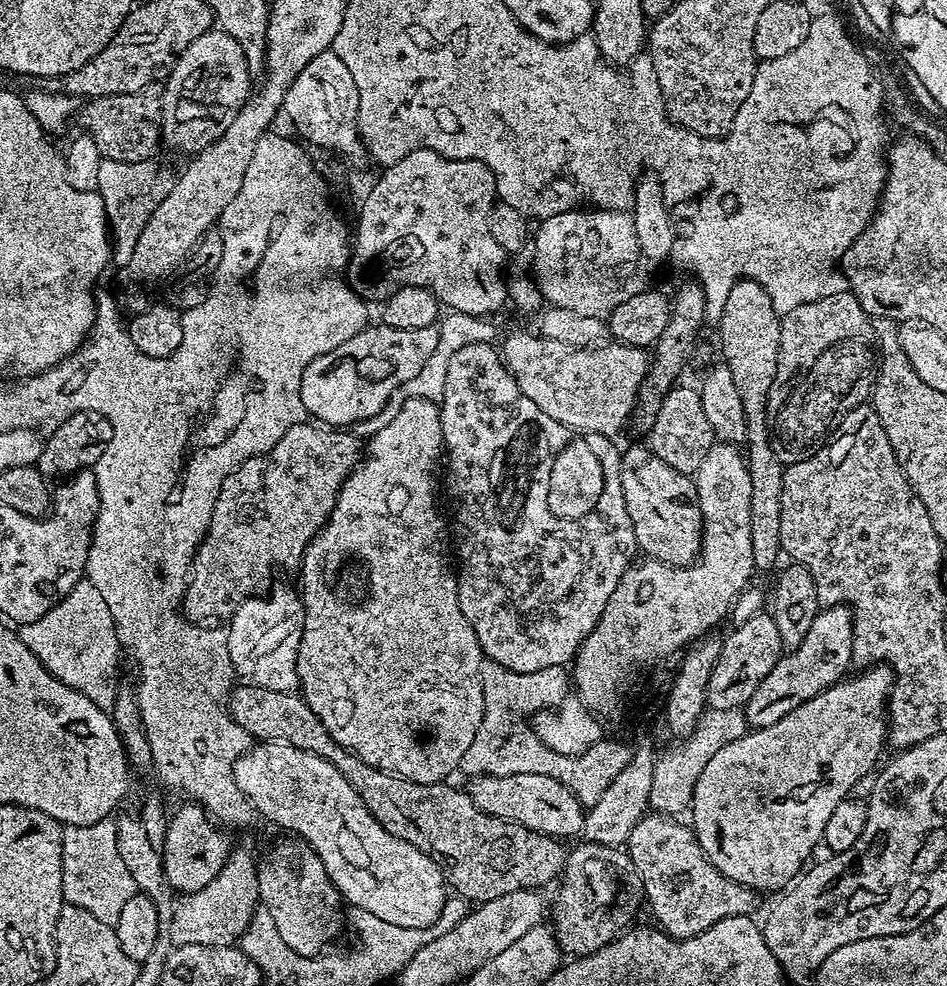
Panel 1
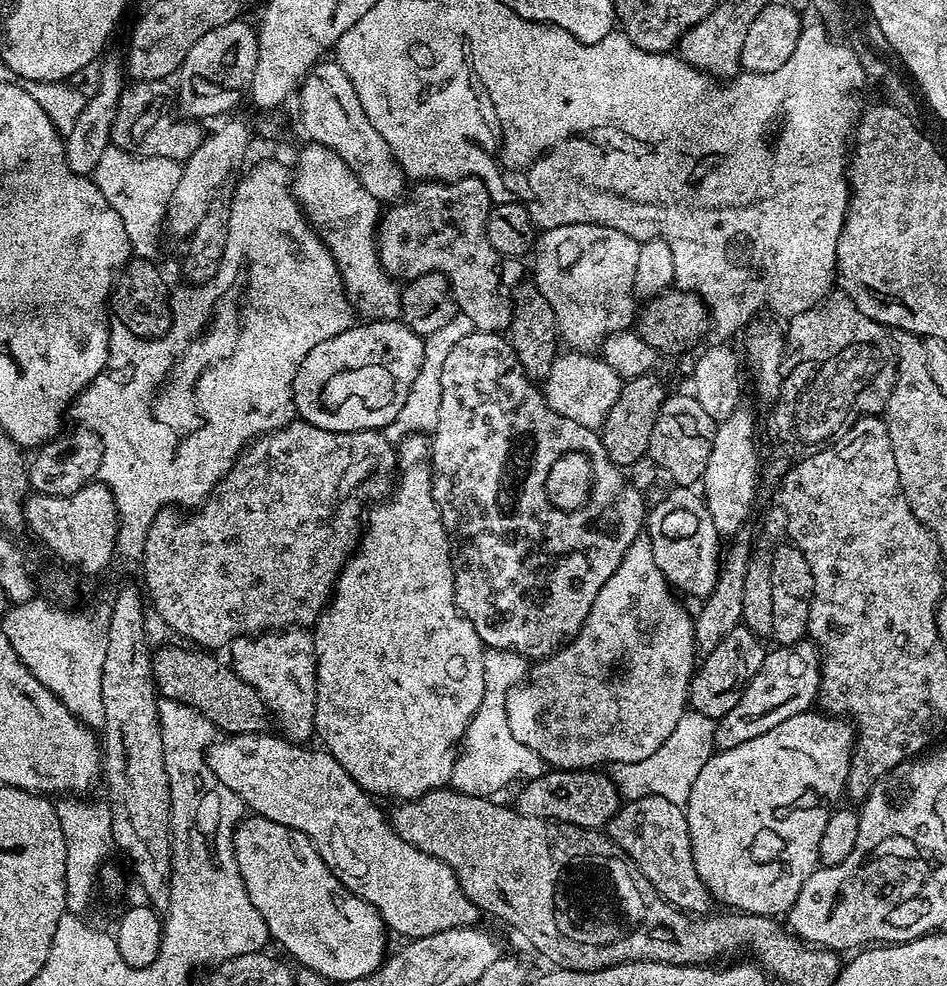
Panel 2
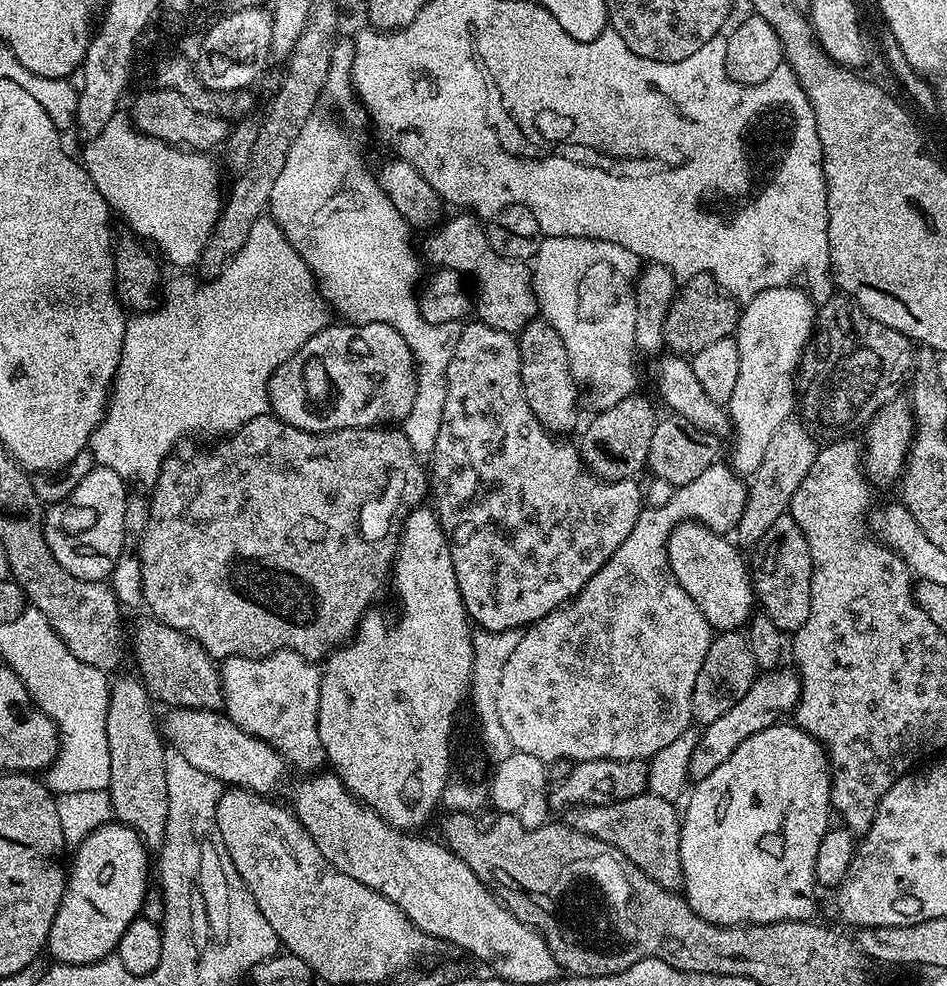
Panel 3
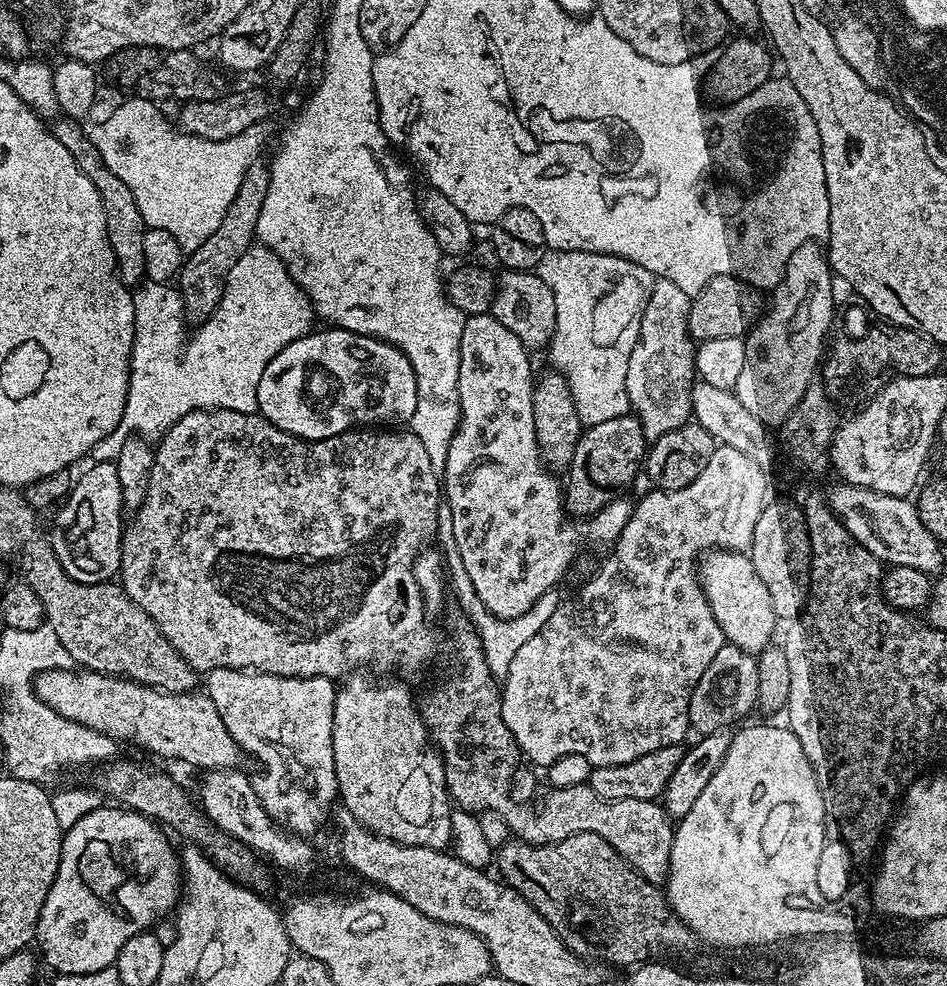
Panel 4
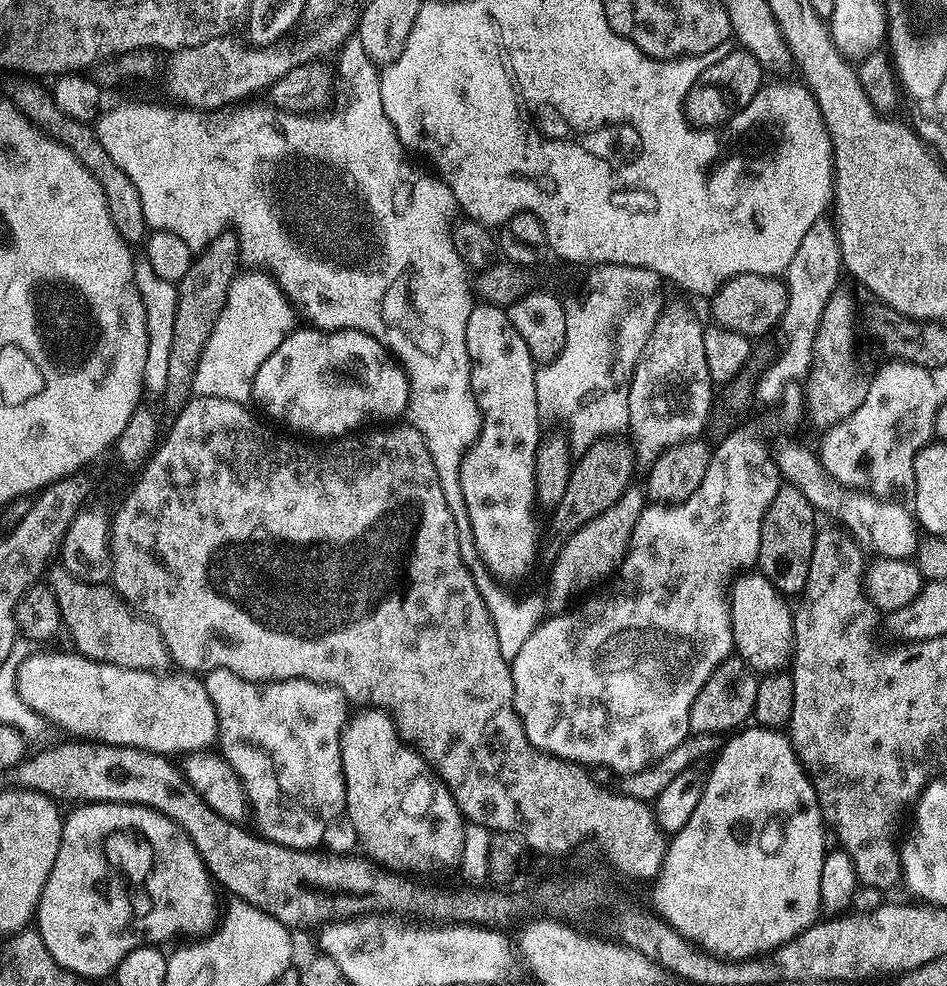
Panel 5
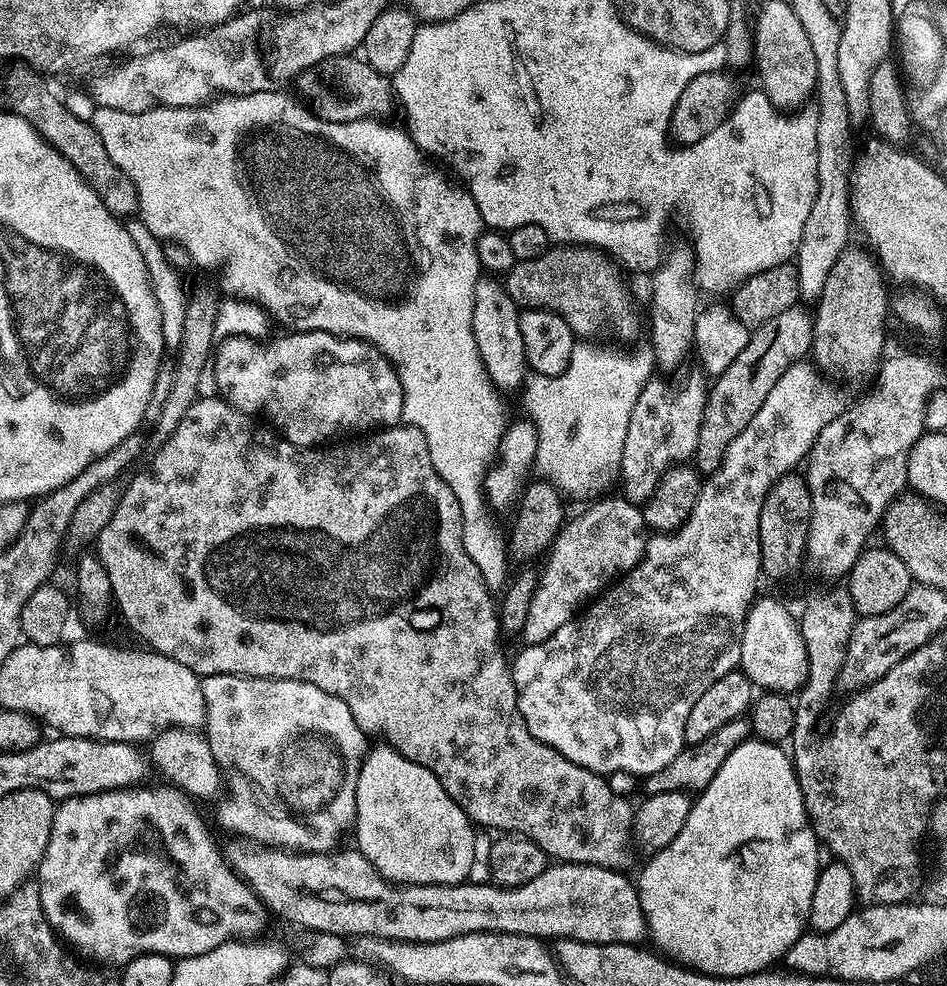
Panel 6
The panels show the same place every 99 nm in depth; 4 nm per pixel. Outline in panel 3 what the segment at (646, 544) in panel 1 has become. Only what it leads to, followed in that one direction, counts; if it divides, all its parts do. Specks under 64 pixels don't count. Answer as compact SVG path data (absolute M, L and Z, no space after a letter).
M685 520L683 524L677 524L668 539L668 564L672 568L672 573L686 590L686 594L694 598L698 610L702 610L702 614L708 619L708 625L717 633L743 629L754 615L754 609L752 609L752 604L754 608L754 589L749 561L739 552L741 549L728 539L727 535L710 530L705 524L695 520Z

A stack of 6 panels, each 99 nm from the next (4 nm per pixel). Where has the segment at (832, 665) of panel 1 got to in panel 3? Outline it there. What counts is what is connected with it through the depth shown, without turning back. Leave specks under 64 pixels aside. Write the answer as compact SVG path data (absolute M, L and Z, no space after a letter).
M781 666L757 675L750 690L738 702L734 702L734 706L730 706L730 710L726 710L726 714L722 714L718 722L703 725L694 746L694 754L690 754L688 774L693 781L714 774L714 770L718 770L718 766L722 766L722 762L726 762L726 758L730 758L730 754L734 754L734 750L738 750L738 746L746 742L746 738L787 717L784 716L787 712L788 715L795 713L796 704L800 701L800 677L791 667L788 668Z

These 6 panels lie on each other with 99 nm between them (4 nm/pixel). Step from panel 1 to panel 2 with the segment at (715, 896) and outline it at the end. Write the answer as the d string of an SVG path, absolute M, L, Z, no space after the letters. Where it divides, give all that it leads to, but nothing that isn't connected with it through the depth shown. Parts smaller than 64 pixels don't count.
M647 796L621 803L606 825L606 835L638 866L666 902L689 914L704 914L713 907L708 887L698 878L690 846L690 830L685 809L661 796Z

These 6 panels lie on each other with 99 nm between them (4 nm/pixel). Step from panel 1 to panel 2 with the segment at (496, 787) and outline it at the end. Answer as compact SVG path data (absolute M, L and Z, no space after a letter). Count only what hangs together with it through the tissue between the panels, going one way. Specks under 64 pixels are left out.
M545 770L541 776L533 776L516 796L514 807L523 816L537 816L543 820L557 820L563 824L573 824L579 828L603 829L613 814L619 810L622 797L616 790L611 775L604 776L600 770Z

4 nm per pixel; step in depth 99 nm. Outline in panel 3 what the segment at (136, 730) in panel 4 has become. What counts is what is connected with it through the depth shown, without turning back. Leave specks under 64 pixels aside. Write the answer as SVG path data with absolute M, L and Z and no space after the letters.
M173 708L167 714L169 716L165 718L164 722L162 720L163 739L175 751L180 752L182 758L186 758L186 762L190 762L190 766L202 770L202 774L210 774L215 780L219 780L221 785L245 788L261 794L272 794L272 791L279 786L280 779L284 776L284 768L286 769L284 757L265 740L251 736L249 732L238 727L223 711L211 712L201 708Z

